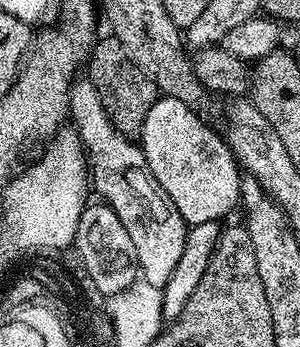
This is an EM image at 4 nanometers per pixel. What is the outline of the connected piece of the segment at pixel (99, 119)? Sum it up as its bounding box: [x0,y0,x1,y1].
[68,76,189,290]

